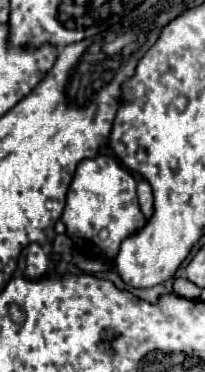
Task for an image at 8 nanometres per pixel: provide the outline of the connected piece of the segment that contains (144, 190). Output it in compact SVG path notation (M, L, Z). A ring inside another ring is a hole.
M140 180L138 182L138 200L140 200L140 208L144 212L146 218L150 218L150 214L154 212L154 198L152 198L152 188L146 180Z

